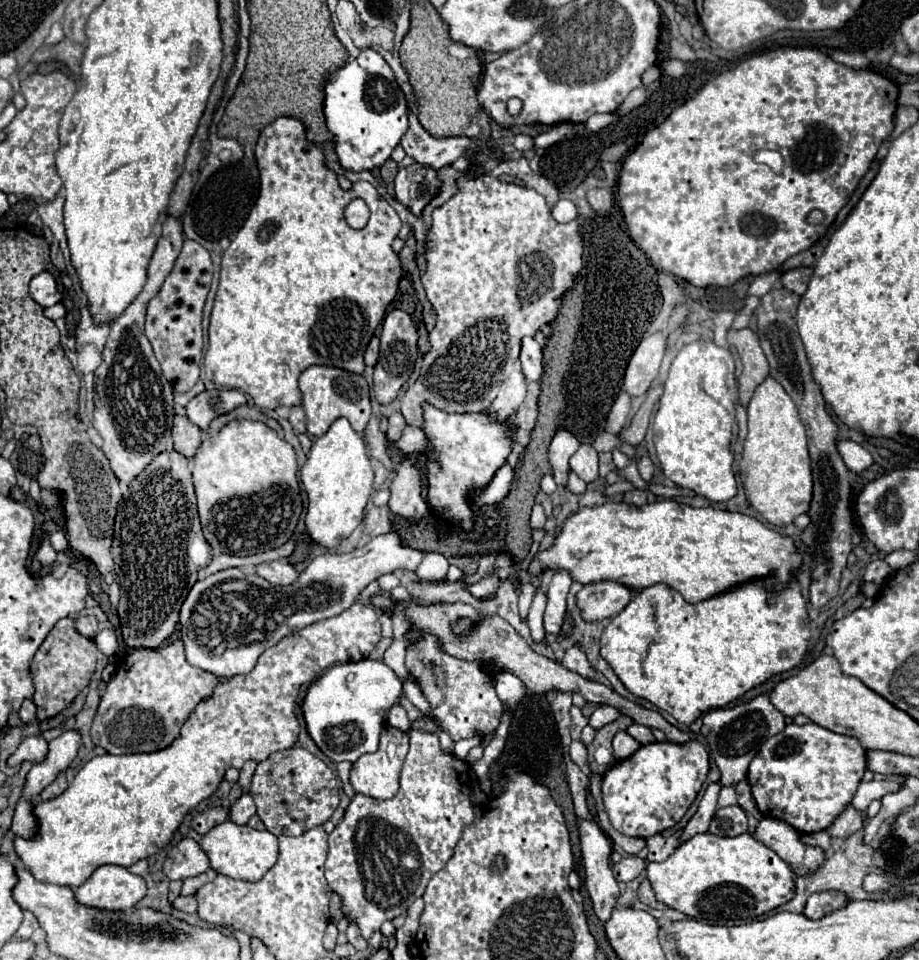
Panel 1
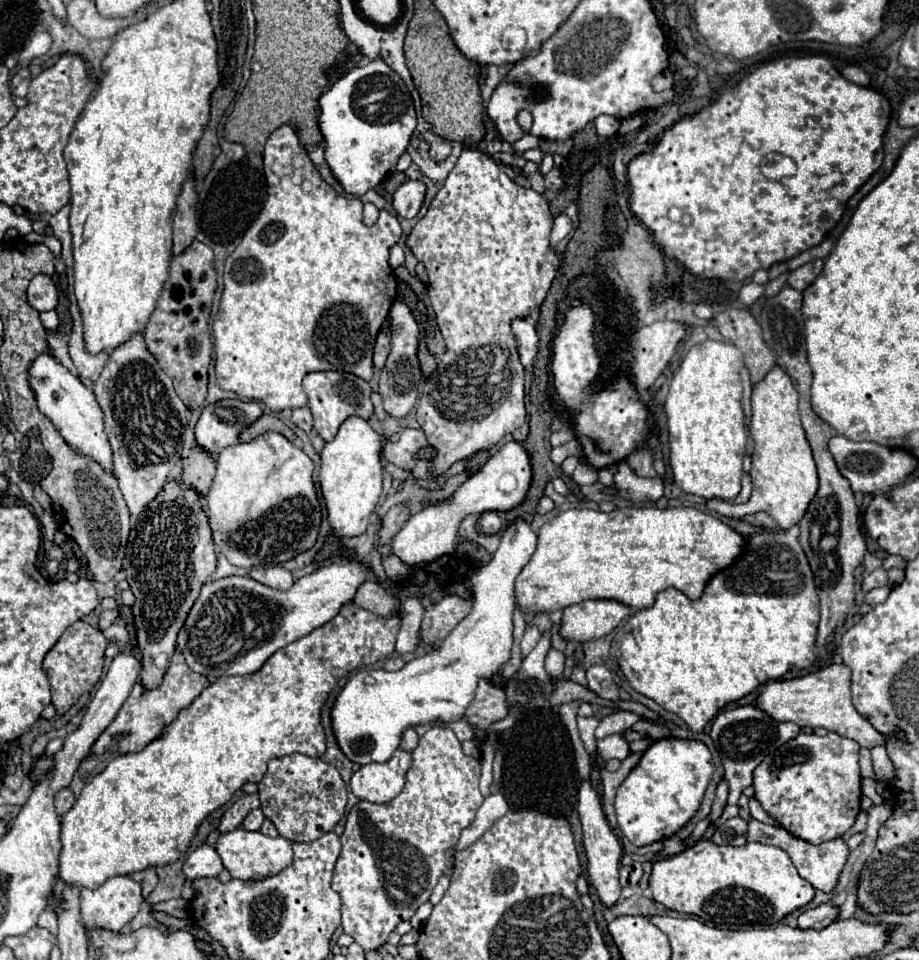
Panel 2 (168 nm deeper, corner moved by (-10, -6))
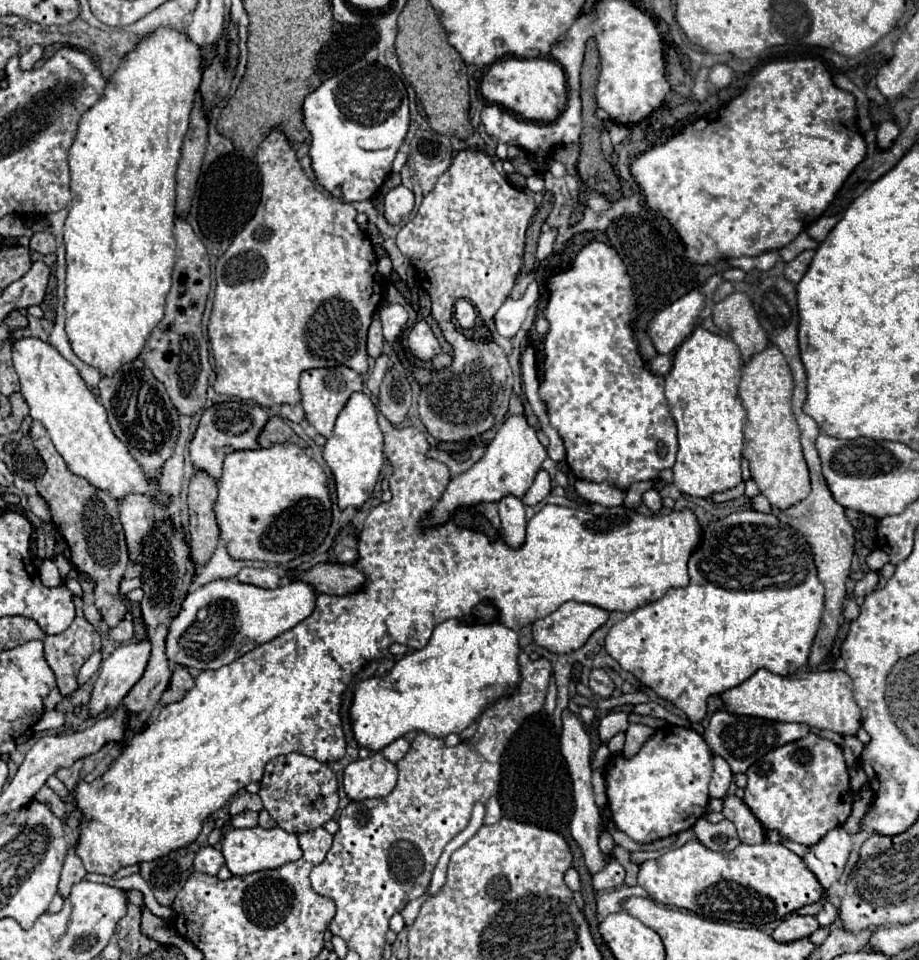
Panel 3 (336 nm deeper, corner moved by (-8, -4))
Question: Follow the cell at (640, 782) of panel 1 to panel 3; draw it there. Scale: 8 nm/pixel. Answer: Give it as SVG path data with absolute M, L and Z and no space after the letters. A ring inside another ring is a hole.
M664 726L654 732L632 760L614 756L606 766L606 794L612 820L640 844L688 830L706 810L710 778L712 752L704 738L692 728Z

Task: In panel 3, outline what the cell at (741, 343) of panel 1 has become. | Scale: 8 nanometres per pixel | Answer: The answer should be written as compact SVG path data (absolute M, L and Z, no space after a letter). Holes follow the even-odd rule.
M734 292L726 300L718 302L712 318L714 324L738 344L744 362L768 348L768 338L758 324L756 312L746 294Z

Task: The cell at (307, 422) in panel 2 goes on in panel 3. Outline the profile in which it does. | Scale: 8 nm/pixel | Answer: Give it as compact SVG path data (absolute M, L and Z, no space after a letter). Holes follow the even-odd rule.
M284 404L280 416L282 416L282 418L288 418L288 420L292 420L292 422L302 422L302 420L304 420L304 410L302 410L300 404L296 404L296 406Z

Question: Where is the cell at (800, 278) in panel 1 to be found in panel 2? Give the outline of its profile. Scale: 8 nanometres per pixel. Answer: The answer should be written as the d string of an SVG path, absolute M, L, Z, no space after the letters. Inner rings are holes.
M812 260L812 262L806 262L804 266L796 268L790 272L788 276L788 284L794 288L794 290L806 290L816 278L818 274L822 272L822 266L824 266L824 260Z

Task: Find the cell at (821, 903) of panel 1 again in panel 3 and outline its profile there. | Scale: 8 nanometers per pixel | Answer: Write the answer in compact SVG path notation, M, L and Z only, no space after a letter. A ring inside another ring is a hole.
M790 914L782 920L782 924L772 932L772 936L778 942L792 942L810 936L818 928L818 920L814 916L800 916L800 914Z

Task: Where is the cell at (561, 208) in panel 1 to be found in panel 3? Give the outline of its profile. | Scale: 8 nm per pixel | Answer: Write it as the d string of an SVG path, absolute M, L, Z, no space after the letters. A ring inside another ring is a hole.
M550 228L550 230L546 230L546 232L540 234L538 254L536 254L540 260L544 260L544 258L548 258L552 254L552 246L556 242L556 236L558 236L558 230L556 228Z

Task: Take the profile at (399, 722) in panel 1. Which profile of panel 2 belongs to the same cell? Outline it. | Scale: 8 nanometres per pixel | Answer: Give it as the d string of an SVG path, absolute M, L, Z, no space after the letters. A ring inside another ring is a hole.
M408 728L408 730L404 732L404 736L402 736L400 748L402 748L402 750L406 750L406 752L414 752L416 744L418 744L418 734L414 732L414 728Z

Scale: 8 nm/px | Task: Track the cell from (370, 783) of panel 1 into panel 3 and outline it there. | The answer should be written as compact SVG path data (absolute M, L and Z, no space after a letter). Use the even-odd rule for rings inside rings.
M382 752L368 756L366 760L356 760L344 770L344 790L350 800L384 798L398 782L398 768L384 758Z

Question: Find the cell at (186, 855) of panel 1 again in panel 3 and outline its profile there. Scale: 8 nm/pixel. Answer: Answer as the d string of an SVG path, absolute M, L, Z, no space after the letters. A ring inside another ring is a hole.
M204 846L194 856L194 870L196 872L204 872L204 874L216 876L222 864L224 864L224 856L214 846Z

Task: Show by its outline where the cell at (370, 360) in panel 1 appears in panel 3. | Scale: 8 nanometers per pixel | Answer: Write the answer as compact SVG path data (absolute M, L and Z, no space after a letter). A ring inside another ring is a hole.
M376 312L368 330L368 354L372 358L378 358L382 354L382 348L384 348L384 338L382 338L382 326L380 326L378 312Z

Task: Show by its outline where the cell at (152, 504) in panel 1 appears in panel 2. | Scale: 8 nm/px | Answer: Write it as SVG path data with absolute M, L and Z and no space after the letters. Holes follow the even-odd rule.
M168 480L158 498L148 506L146 514L138 520L132 520L132 532L126 546L124 572L130 584L130 590L136 596L136 604L132 606L134 624L138 630L138 646L142 650L142 674L140 684L148 690L162 684L166 668L170 666L170 656L176 652L176 636L184 626L186 616L198 598L198 592L208 576L216 570L216 550L212 542L210 524L204 512L202 498L192 488L182 488L178 482Z

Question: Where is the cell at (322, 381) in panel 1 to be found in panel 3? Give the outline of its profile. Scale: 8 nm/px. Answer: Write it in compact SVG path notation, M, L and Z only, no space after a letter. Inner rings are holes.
M346 366L302 372L302 376L300 376L300 392L302 392L302 406L304 406L304 412L306 412L308 424L312 424L316 428L316 432L322 434L324 438L330 438L336 416L346 406L348 398L354 392L362 392L362 390L364 390L364 384L362 384L360 374L356 374L354 370L350 370Z

